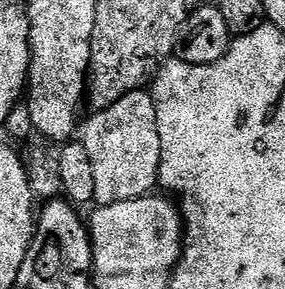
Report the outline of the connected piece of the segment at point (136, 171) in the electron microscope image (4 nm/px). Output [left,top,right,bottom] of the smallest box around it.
[80,90,162,205]

